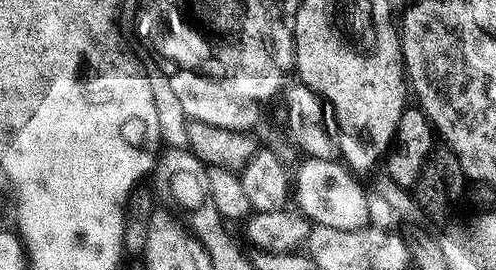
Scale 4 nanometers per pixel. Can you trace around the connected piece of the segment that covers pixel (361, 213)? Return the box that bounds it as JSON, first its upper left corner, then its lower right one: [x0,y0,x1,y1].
[293,157,368,229]

